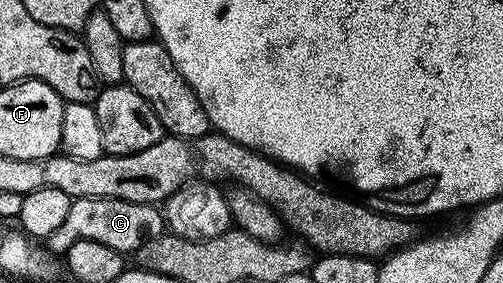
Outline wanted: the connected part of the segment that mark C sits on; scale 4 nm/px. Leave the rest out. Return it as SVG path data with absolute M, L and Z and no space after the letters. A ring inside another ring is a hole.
M75 199L68 209L68 217L64 217L64 225L44 240L44 247L51 256L62 257L76 241L100 241L100 245L108 245L108 249L137 253L140 245L160 237L166 230L163 212L155 204L119 199Z

